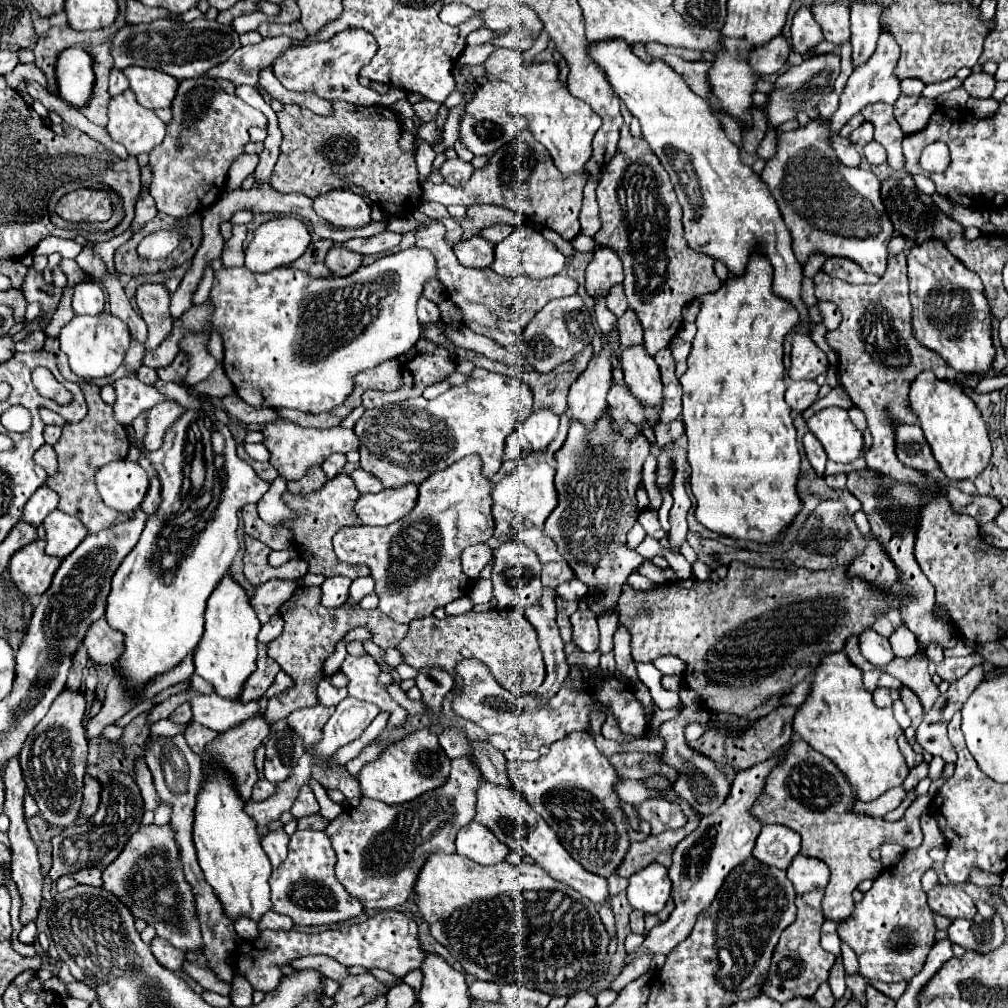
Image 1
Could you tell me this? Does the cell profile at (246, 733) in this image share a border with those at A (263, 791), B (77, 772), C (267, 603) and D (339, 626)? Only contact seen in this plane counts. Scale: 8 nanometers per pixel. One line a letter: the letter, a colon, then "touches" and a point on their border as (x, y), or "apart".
A: touches (253, 786)
B: apart
C: apart
D: touches (268, 719)

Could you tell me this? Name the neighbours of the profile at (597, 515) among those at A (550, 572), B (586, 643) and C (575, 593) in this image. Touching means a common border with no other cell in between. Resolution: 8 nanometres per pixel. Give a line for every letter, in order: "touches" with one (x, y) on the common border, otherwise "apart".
A: touches (569, 565)
B: touches (592, 612)
C: touches (583, 583)

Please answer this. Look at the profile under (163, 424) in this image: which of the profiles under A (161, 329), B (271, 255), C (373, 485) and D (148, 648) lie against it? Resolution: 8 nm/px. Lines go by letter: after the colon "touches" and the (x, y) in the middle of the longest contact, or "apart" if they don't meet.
A: apart
B: apart
C: apart
D: touches (165, 434)

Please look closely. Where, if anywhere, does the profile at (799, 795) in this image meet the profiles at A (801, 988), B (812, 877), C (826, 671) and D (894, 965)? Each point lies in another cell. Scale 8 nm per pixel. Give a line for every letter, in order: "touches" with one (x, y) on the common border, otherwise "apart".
A: touches (823, 913)
B: touches (823, 863)
C: touches (830, 760)
D: touches (921, 831)

